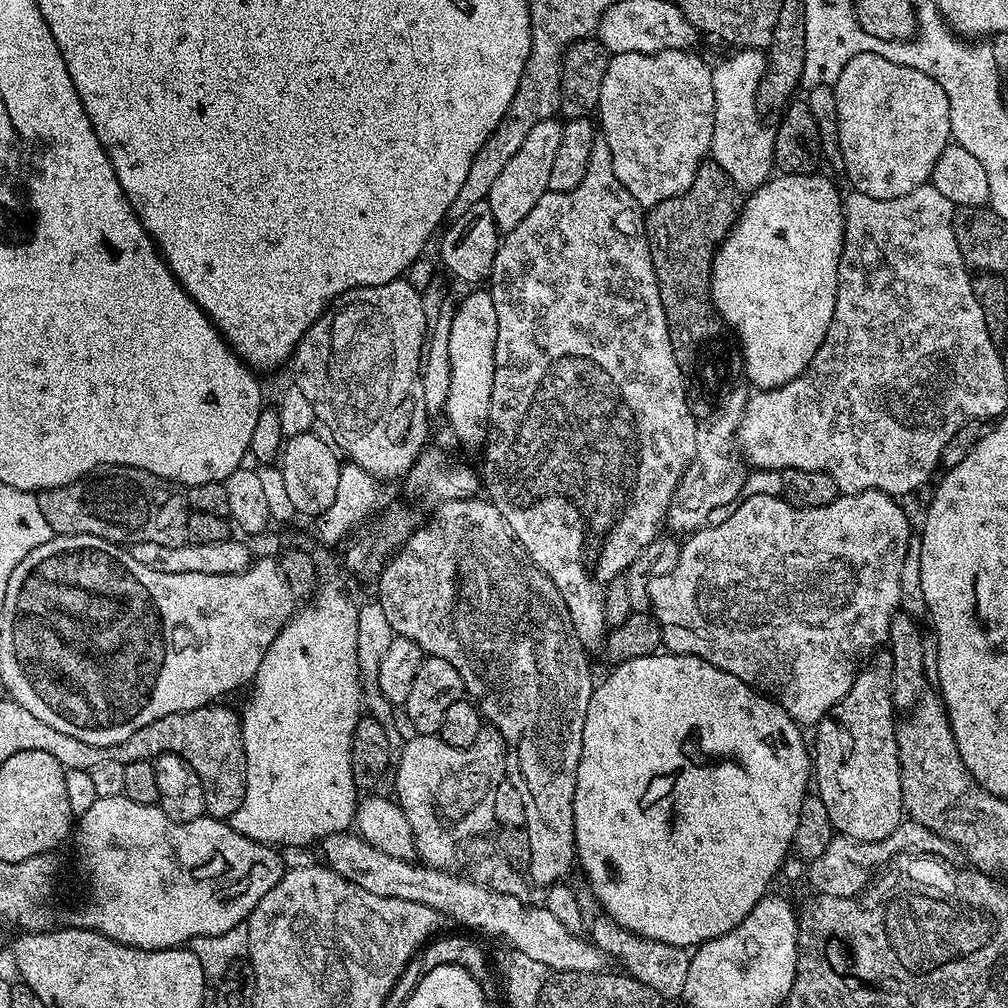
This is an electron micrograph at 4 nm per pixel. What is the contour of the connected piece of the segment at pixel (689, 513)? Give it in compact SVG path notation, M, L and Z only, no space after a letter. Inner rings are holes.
M747 391L734 393L729 400L725 399L722 406L715 412L697 423L696 453L688 463L688 469L682 474L668 507L666 528L667 531L672 531L669 533L697 532L708 524L712 510L718 510L719 507L728 508L733 502L741 499L745 491L743 488L746 464L739 455L734 454L734 437L736 428L740 425L740 419L744 417L744 407L748 397Z

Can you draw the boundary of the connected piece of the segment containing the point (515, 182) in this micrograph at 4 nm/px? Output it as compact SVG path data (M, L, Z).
M553 118L538 122L530 134L526 134L526 142L518 149L518 154L502 166L502 174L490 186L486 203L490 206L490 212L494 214L494 222L501 233L507 234L534 210L538 198L549 191L550 170L554 166L554 153L558 150L558 142L562 142L562 130L564 124L559 119Z

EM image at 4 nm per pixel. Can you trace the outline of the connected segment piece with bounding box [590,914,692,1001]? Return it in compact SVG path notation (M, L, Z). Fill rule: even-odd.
M600 914L596 921L591 921L590 939L598 945L609 961L625 964L627 975L633 976L638 982L650 986L650 990L658 990L658 994L665 996L667 1000L679 1001L684 994L686 986L686 974L690 971L692 957L689 949L670 946L666 942L658 942L650 938L642 938L614 922L614 918Z

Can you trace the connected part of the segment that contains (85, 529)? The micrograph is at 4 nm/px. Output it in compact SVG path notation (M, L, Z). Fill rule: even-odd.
M110 464L103 468L95 468L92 472L87 472L80 479L65 484L62 488L45 488L43 492L35 493L38 506L42 510L42 515L46 517L46 522L50 522L50 530L58 536L100 536L103 540L110 541L111 544L121 546L131 546L138 542L159 542L162 546L178 546L188 539L186 534L186 522L188 521L189 507L188 497L177 485L170 480L163 480L154 474L150 474L141 468L131 468L125 464Z

